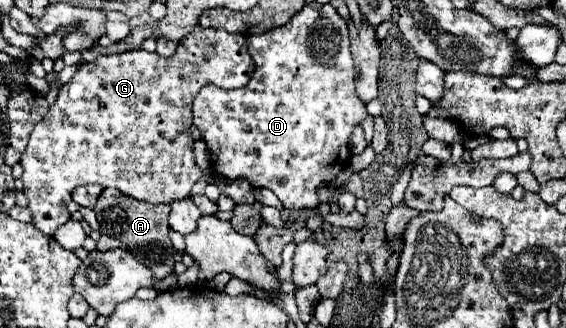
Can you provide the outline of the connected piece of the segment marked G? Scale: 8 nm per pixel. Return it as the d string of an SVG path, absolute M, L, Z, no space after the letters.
M200 25L178 41L178 49L172 57L136 49L120 55L98 55L82 63L72 81L60 87L56 103L34 127L30 143L22 155L24 195L28 199L28 209L32 211L32 223L44 235L54 235L54 231L70 217L68 203L78 185L111 187L154 205L186 199L192 185L206 173L194 163L192 151L194 139L190 125L194 97L206 83L220 89L238 89L250 81L252 71L254 61L248 53L248 41L244 35L232 35L222 29L204 29Z

